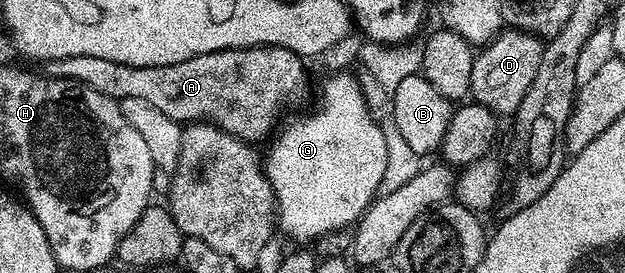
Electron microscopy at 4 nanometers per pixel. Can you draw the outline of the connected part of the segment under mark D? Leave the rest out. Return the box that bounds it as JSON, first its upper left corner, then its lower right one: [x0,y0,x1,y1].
[470,28,544,115]

